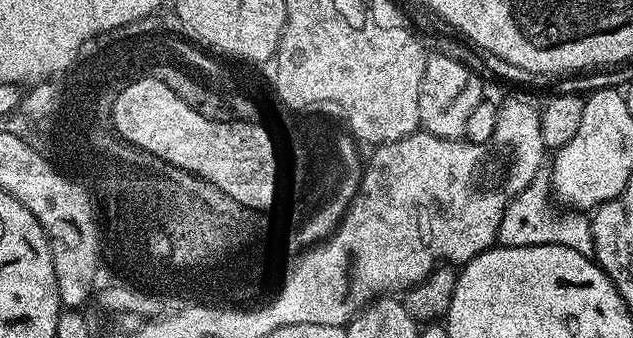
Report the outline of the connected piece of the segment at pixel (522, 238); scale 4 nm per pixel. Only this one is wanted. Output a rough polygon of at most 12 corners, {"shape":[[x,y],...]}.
{"shape":[[548,171],[507,206],[502,247],[553,244],[592,259],[584,213],[553,212]]}

